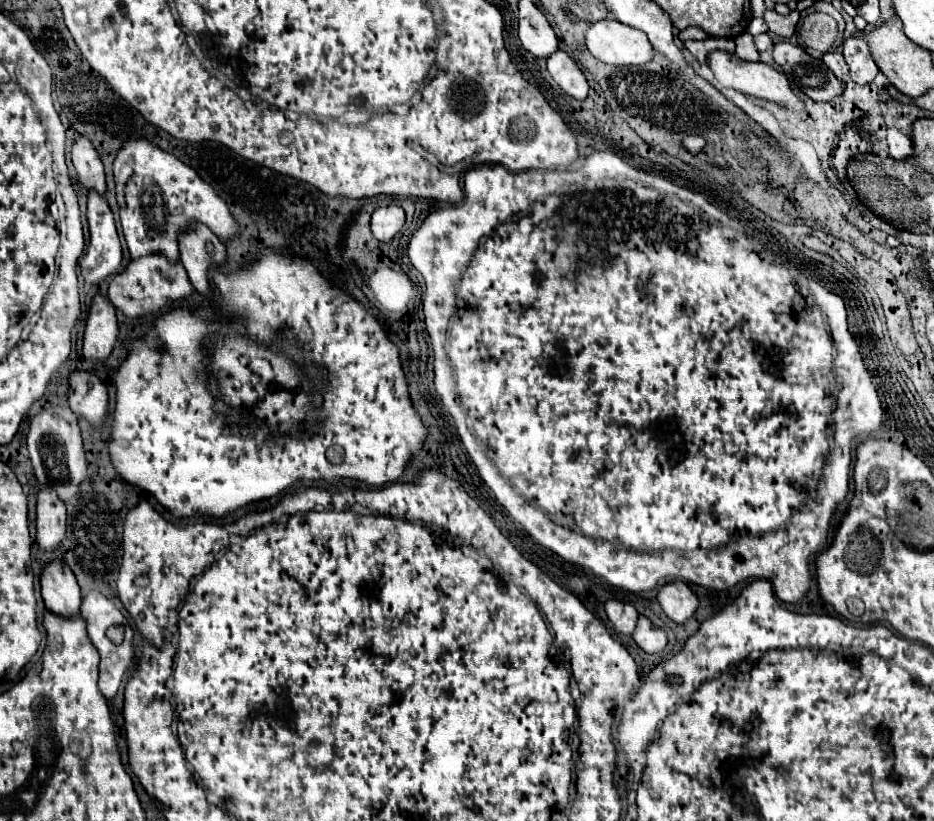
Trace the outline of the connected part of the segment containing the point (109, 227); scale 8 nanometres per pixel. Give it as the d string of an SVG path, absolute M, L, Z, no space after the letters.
M88 193L88 227L90 227L90 243L80 259L80 271L86 283L100 285L106 277L116 275L122 263L120 239L114 227L112 211L104 197L98 193Z

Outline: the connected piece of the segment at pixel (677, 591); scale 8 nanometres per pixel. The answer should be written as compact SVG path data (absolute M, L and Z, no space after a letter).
M672 581L672 583L666 583L664 587L660 587L658 603L664 609L664 613L678 625L692 619L700 605L694 591L682 581Z

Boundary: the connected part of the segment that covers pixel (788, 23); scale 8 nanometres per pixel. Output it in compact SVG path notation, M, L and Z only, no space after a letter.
M794 9L794 11L790 11L790 15L784 17L784 15L778 15L776 11L766 11L764 19L766 19L768 29L772 33L776 33L780 37L790 37L794 33L794 29L796 29L800 13L798 13L798 9Z

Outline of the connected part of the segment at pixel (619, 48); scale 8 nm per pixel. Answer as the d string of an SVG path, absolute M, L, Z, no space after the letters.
M606 17L596 21L586 31L588 51L610 65L642 65L654 57L648 37L632 27Z

